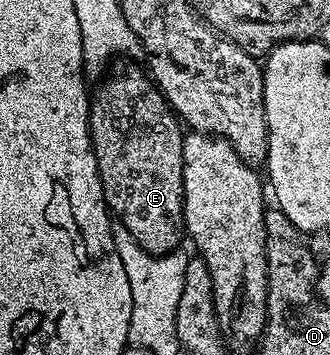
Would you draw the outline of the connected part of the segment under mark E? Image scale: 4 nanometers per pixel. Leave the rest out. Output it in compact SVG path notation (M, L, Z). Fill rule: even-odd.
M125 67L107 78L92 96L91 144L98 161L103 197L108 210L130 231L149 253L166 255L185 233L183 222L183 138L184 130L161 89L135 67Z

